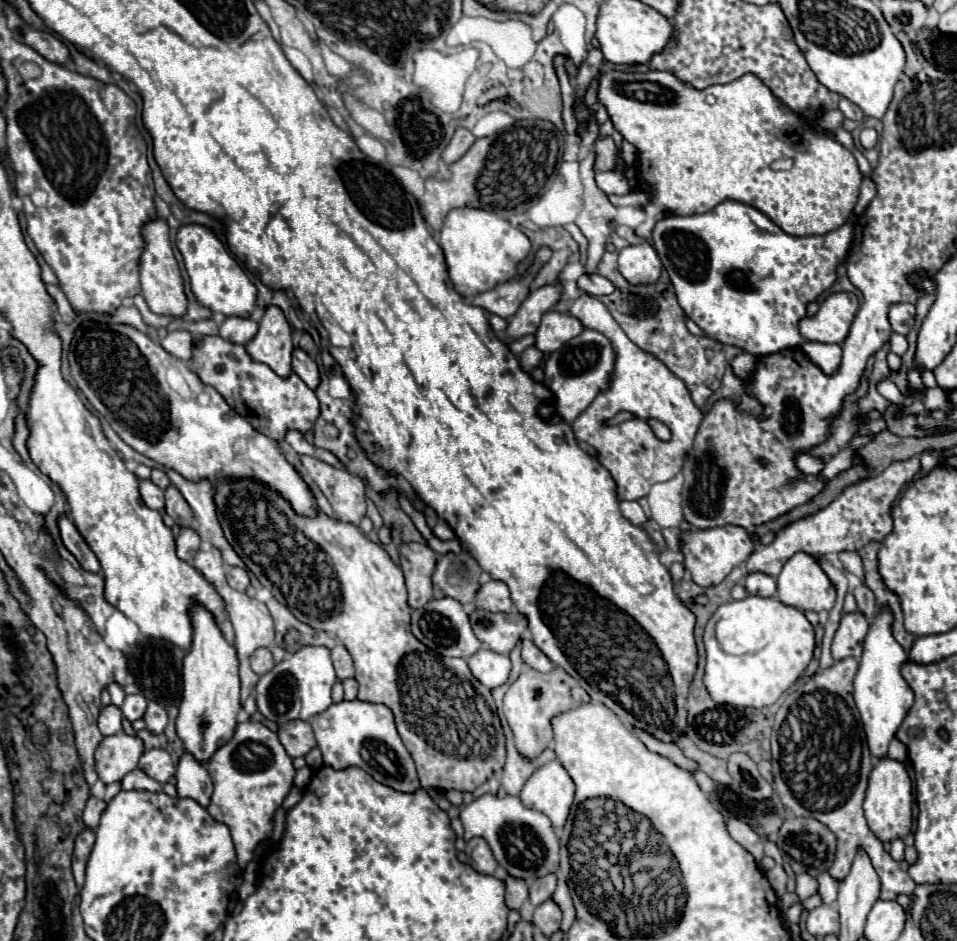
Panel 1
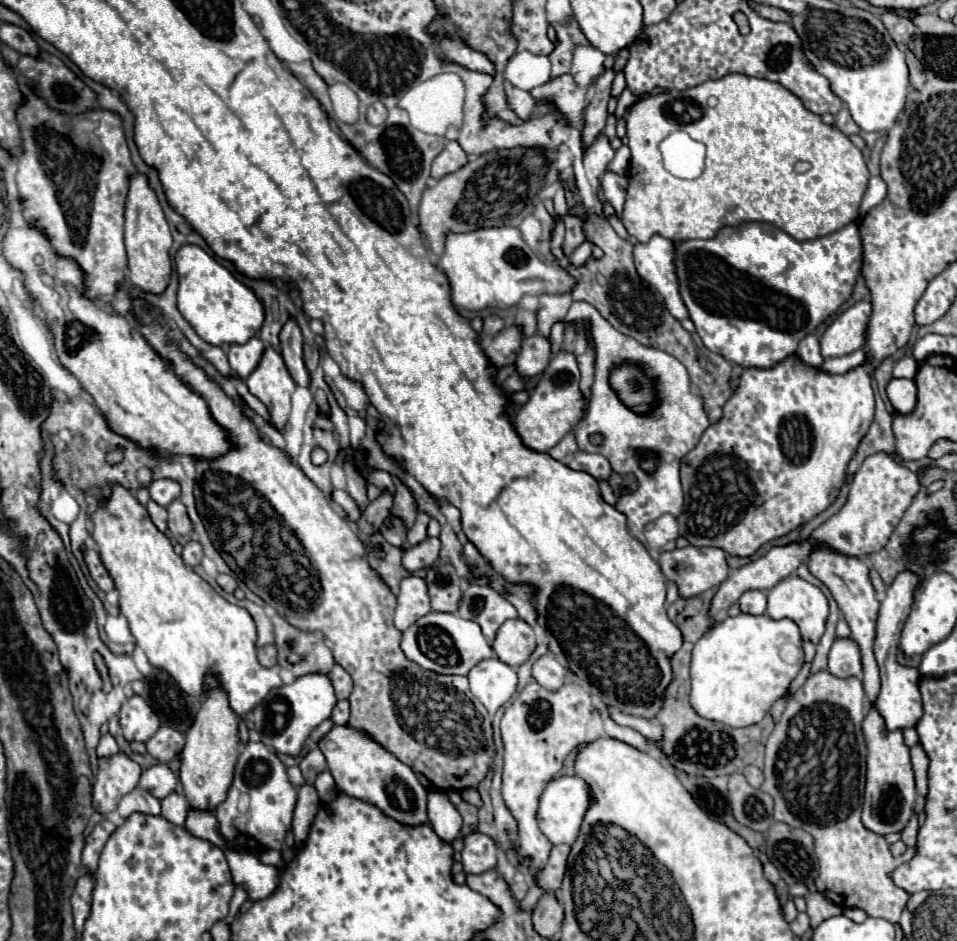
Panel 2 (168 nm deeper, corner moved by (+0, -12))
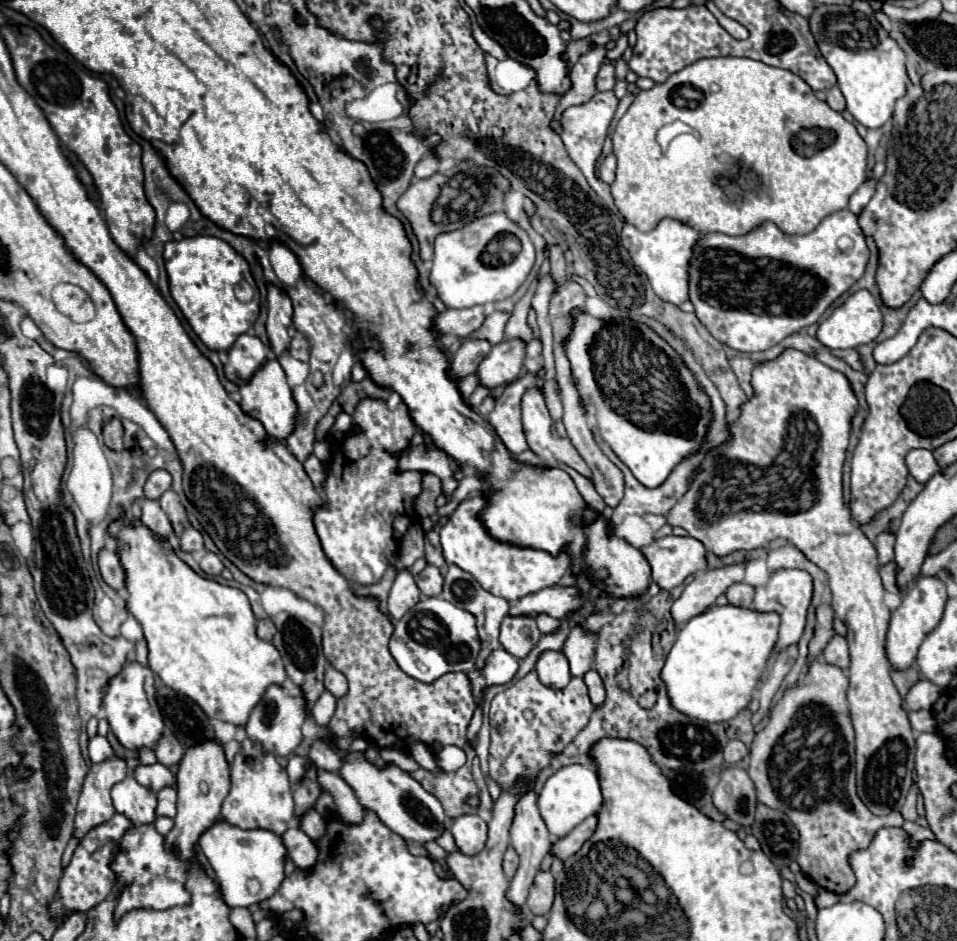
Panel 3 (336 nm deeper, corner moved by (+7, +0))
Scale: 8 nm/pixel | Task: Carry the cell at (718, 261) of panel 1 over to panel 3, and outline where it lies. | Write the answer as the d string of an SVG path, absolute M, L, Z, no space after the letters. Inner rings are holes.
M848 209L828 215L812 233L806 235L786 235L774 223L764 223L742 237L708 233L694 249L690 265L690 301L694 303L702 325L720 343L742 353L764 351L778 345L782 339L800 331L802 327L816 323L820 315L864 275L868 259L870 249L858 223L858 215ZM840 237L848 237L852 241L848 251L838 247Z

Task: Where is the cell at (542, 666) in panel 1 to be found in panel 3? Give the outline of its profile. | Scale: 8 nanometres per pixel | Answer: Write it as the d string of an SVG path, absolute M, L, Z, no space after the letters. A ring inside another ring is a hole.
M546 651L538 663L536 663L536 673L540 677L540 681L548 687L554 689L564 689L570 679L570 667L568 667L568 659L564 653L556 653L556 651Z

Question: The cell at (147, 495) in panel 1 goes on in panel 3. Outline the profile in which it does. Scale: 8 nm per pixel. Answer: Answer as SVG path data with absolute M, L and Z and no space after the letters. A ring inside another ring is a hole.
M142 499L142 517L140 517L142 525L148 527L154 535L162 537L162 541L168 539L168 535L172 533L172 525L166 517L166 513L162 511L158 501L152 499Z

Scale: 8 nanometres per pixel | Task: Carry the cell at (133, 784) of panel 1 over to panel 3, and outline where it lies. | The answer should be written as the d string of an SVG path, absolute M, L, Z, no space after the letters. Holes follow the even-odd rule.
M132 775L112 787L114 809L134 825L146 825L156 819L156 793L142 787Z

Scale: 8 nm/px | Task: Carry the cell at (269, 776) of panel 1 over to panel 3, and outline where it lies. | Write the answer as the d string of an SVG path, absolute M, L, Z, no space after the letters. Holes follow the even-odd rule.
M252 745L248 751L240 751L232 763L232 787L222 803L220 819L240 829L272 829L284 833L294 819L294 801L288 775L278 765L276 757L264 755L260 745Z

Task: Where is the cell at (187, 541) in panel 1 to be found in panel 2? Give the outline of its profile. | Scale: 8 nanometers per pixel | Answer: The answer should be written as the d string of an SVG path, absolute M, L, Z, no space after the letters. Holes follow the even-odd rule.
M189 541L185 547L183 547L183 553L181 553L185 565L199 565L201 559L203 559L203 547L197 543L197 541Z

